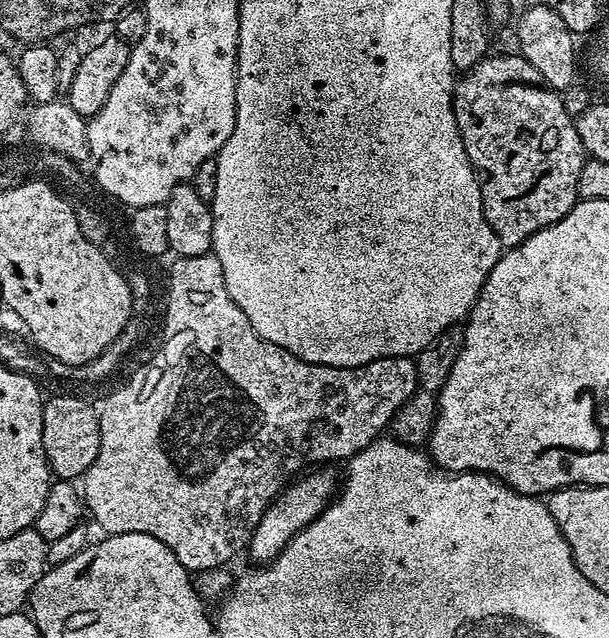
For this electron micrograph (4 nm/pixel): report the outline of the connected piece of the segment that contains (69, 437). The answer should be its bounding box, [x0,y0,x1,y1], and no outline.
[43,394,101,480]

